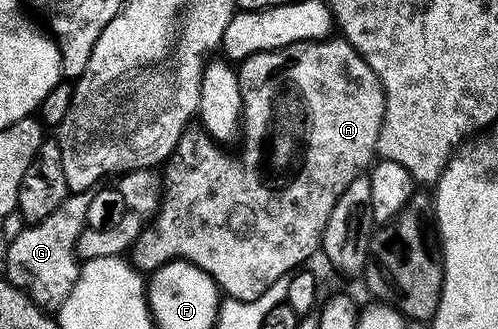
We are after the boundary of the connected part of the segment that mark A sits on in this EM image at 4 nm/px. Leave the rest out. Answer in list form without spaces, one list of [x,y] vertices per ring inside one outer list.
[[[321,39],[319,41],[299,41],[281,49],[271,49],[255,53],[239,62],[240,90],[242,91],[242,142],[240,161],[235,161],[228,153],[223,153],[221,146],[212,140],[207,131],[199,127],[189,127],[178,139],[178,147],[168,157],[162,169],[162,192],[160,195],[160,210],[152,219],[152,224],[133,242],[130,250],[131,264],[135,265],[141,274],[151,275],[158,267],[171,261],[189,261],[206,271],[210,279],[220,288],[225,298],[234,300],[256,300],[268,287],[273,286],[282,276],[299,270],[308,263],[312,256],[321,252],[326,231],[326,219],[330,219],[330,211],[334,211],[334,203],[354,183],[354,179],[365,172],[372,157],[377,156],[376,144],[384,118],[384,88],[374,75],[374,71],[358,55],[351,43],[343,39]]]

